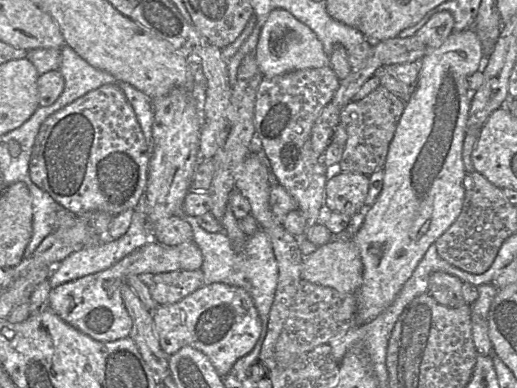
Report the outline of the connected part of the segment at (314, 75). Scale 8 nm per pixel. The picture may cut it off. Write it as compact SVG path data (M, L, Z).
M331 66L263 77L256 95L255 134L271 175L295 199L304 216L306 230L318 223L325 187L331 174L311 145L311 130L321 110L330 103L340 80Z

